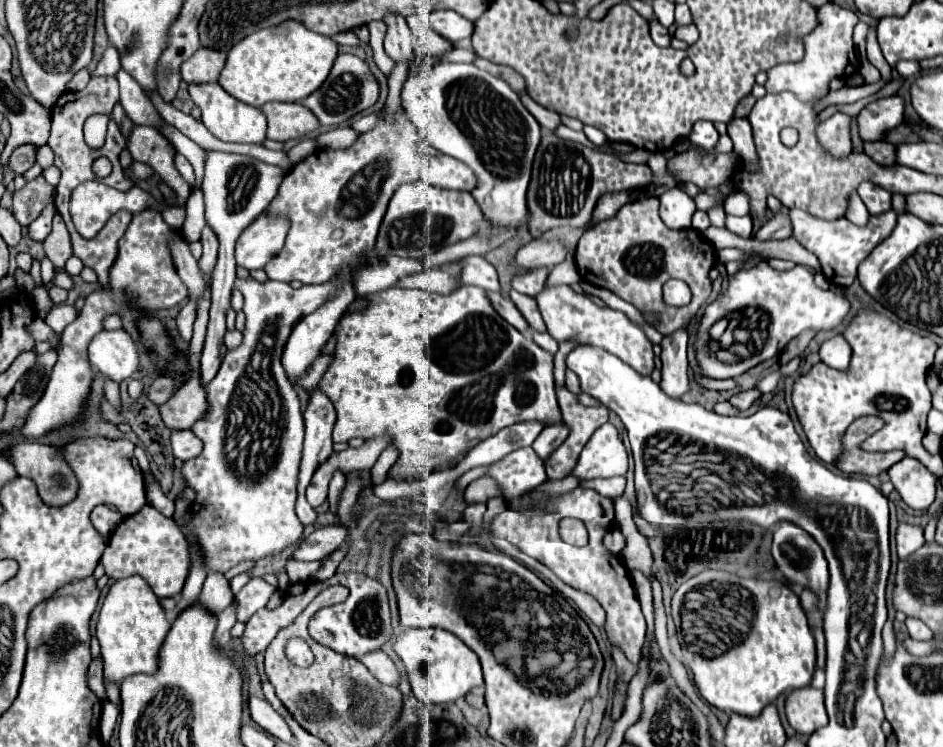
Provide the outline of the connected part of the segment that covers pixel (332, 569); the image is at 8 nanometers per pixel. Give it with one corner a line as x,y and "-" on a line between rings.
342,549
334,551
330,557
326,557
326,559
322,561
322,567
320,567
312,577
314,577
314,579
318,579
318,581
326,581
326,579
330,579
330,577
336,573
338,563
342,561
342,555
344,555
344,551
342,551

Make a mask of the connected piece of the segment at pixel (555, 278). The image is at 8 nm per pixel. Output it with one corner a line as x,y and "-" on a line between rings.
576,249
570,251
570,255
550,271
548,285
554,285
554,283
566,283
566,285
580,283
580,275
578,275
578,269
576,269
574,253
576,253

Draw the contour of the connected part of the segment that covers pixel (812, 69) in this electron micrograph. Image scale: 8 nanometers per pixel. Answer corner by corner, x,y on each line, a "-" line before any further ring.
826,3
818,9
818,25
814,27
812,33
808,33
804,41
804,57
798,63
784,63
776,65
768,71
768,81
766,81
766,91
768,93
782,93
790,91
794,93
800,101
808,103
812,99
820,99
830,91
830,81
834,77
846,77
852,75
858,67
858,59
854,53
854,43
852,43
852,29
854,23
858,23
858,15
850,9
842,9
836,3

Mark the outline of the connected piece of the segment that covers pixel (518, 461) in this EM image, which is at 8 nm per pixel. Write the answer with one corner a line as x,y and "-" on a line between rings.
532,447
516,449
514,453
508,453
504,459
492,463
488,475
498,481
504,497
520,495
544,481
542,461

